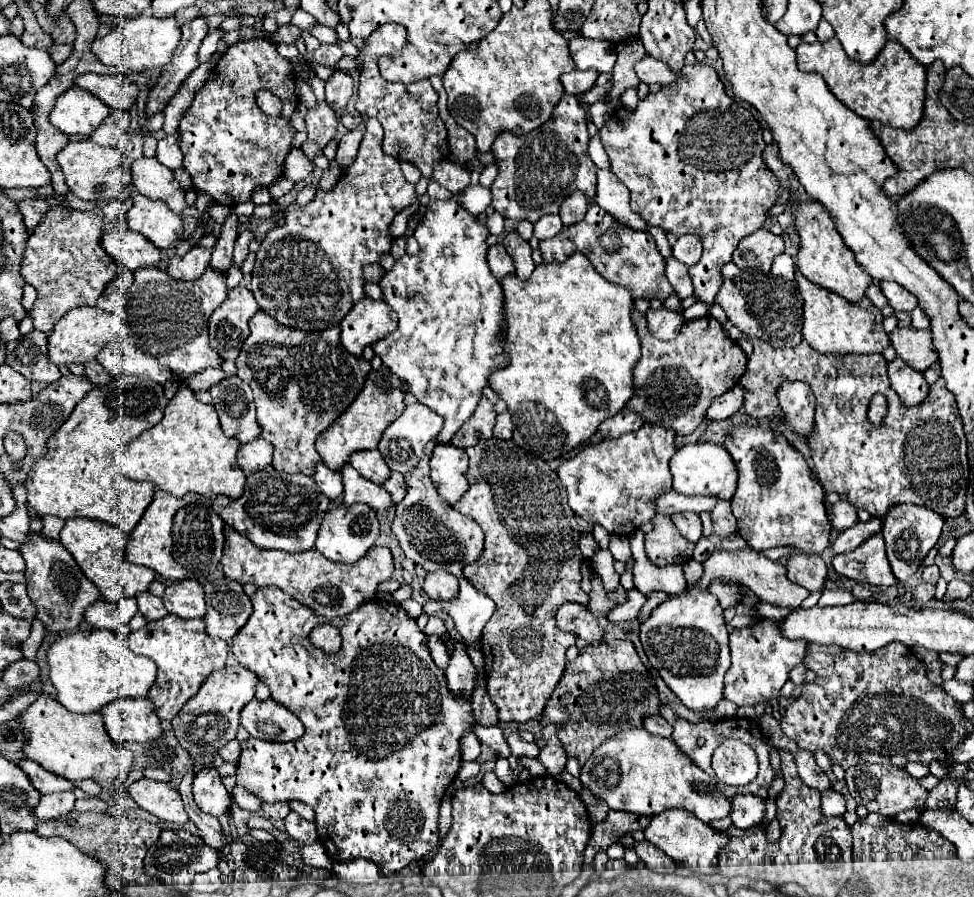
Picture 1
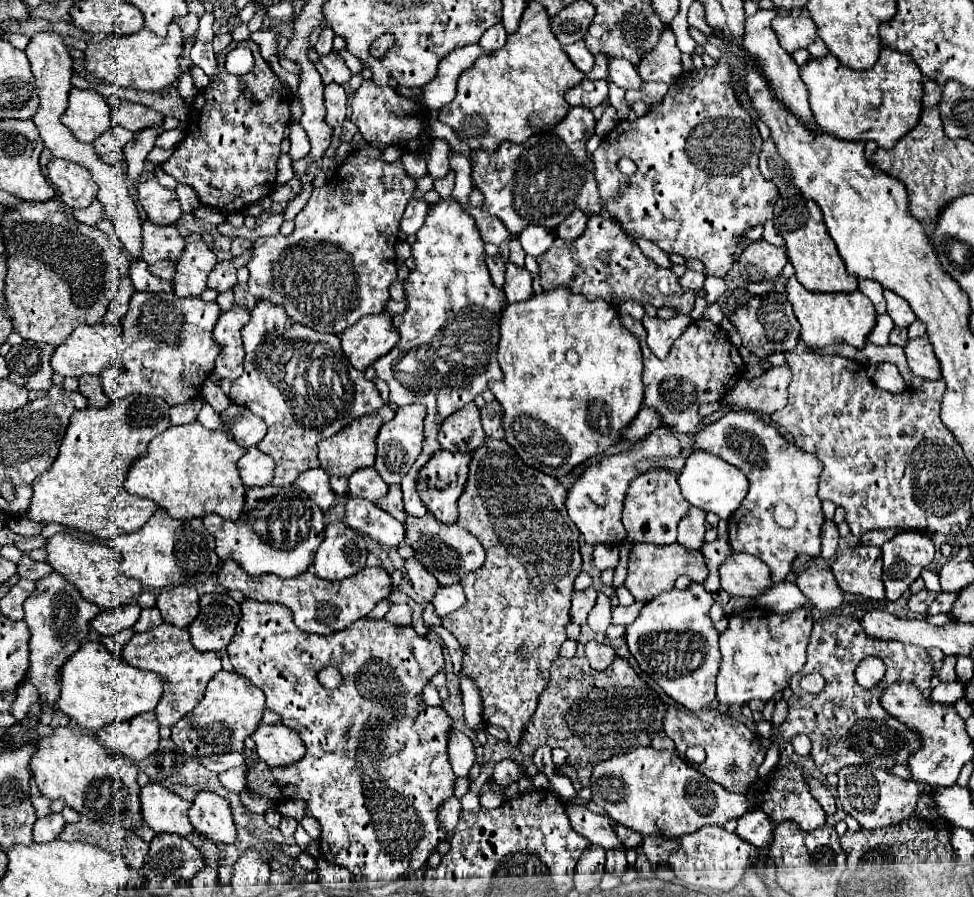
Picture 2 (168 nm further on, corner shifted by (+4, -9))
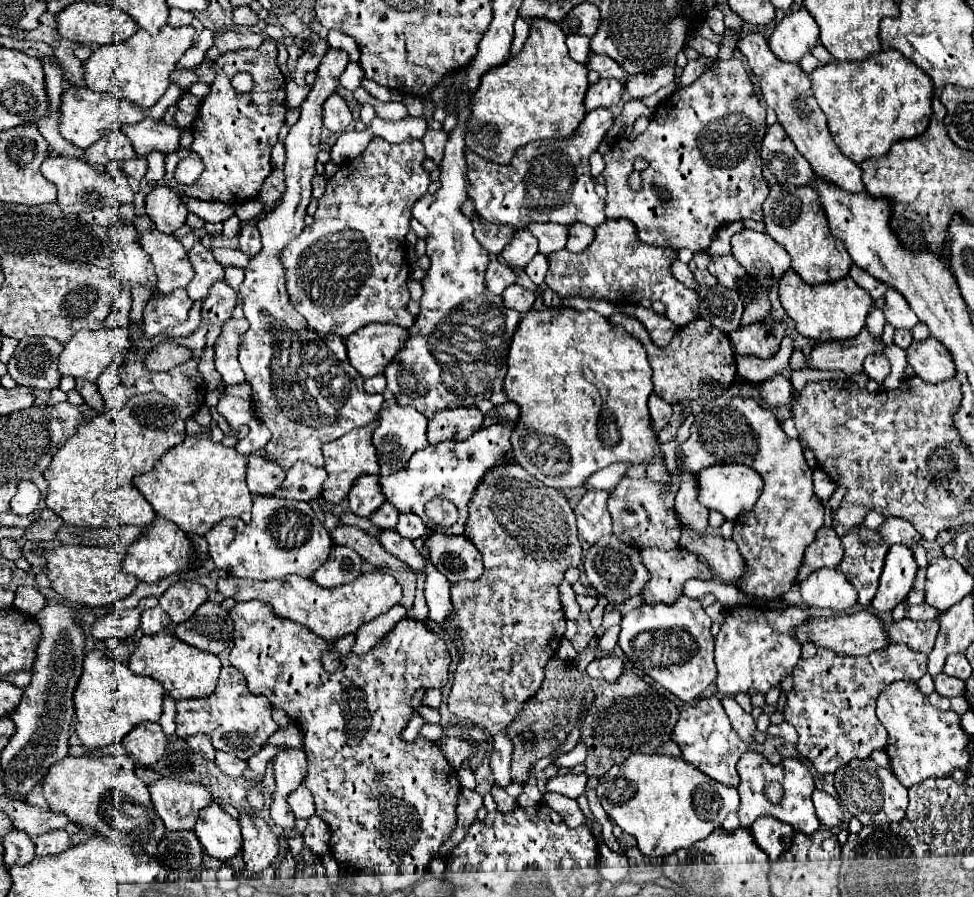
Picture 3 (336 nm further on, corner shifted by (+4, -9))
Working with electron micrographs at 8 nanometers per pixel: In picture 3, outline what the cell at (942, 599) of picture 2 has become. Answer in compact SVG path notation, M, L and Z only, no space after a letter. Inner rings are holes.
M926 603L920 605L910 605L906 609L906 619L914 619L914 621L928 621L928 619L936 619L936 609L928 607Z

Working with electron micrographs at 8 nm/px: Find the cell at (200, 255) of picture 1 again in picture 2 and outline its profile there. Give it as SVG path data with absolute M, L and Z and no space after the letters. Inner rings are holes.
M192 241L186 245L182 257L176 265L176 275L172 279L174 295L196 297L206 289L208 273L216 265L216 255L204 241Z

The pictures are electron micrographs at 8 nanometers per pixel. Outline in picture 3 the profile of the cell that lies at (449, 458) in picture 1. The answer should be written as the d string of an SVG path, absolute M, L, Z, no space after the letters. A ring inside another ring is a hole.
M502 421L498 425L476 431L466 441L444 441L438 445L428 445L422 451L416 451L404 471L398 471L386 479L380 479L380 487L382 487L382 493L386 495L386 501L390 501L396 507L396 511L400 511L400 513L420 515L426 521L428 529L438 529L424 515L424 505L432 497L448 499L450 503L454 503L458 507L458 521L454 523L452 529L446 527L446 533L450 533L450 535L462 533L466 517L468 517L468 501L470 501L472 493L476 491L478 483L482 483L486 471L490 471L498 465L514 463L512 453L510 453L512 451L510 435L512 435L516 423L518 421Z

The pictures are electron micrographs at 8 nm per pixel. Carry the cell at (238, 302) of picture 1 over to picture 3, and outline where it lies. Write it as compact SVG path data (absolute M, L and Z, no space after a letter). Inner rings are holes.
M230 319L214 345L216 351L216 371L222 375L224 385L242 383L244 371L238 363L238 347L242 341L242 335L248 331L246 319Z

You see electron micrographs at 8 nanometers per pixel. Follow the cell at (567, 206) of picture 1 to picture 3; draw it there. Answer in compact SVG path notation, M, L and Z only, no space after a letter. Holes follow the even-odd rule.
M574 223L570 227L570 235L568 235L568 243L566 249L572 253L580 253L584 251L590 243L594 241L594 229L584 225L584 223Z

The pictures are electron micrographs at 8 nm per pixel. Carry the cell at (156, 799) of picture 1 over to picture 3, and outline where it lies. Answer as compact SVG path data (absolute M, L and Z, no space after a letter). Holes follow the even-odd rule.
M164 777L148 785L152 805L158 811L168 831L194 829L204 807L212 805L212 795L198 783L184 783L174 777Z

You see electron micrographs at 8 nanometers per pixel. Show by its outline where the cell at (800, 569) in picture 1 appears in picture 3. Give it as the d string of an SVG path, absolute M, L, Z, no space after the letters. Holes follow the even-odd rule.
M818 569L800 583L802 599L808 607L844 611L856 605L858 593L838 569Z

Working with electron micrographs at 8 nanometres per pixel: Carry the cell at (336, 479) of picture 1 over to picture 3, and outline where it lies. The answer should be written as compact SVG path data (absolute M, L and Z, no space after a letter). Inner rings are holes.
M294 463L294 467L286 471L284 491L280 493L280 497L296 499L296 501L318 499L326 477L328 473L322 467L310 467L308 463Z

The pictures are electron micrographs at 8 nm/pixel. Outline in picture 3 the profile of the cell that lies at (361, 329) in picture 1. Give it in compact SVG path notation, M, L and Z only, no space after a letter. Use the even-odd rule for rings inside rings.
M370 323L362 331L346 337L346 349L350 365L364 377L374 377L386 369L394 355L404 347L408 329L392 323Z

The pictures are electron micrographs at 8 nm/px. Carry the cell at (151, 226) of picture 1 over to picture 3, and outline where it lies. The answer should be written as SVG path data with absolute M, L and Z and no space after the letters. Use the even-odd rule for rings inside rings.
M154 229L142 233L140 245L150 255L150 261L156 269L160 293L168 295L170 291L186 287L192 281L194 269L188 261L186 249L176 241L174 235L162 235Z

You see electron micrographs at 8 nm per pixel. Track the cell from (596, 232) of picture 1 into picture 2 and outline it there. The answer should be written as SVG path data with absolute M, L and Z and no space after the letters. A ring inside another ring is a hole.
M590 215L586 223L586 231L578 239L574 241L556 239L552 247L546 253L542 253L536 261L540 265L540 283L542 289L546 291L566 285L572 291L582 293L586 299L602 297L612 305L620 305L632 299L640 305L650 303L654 307L664 307L670 301L670 307L678 307L686 315L690 315L690 311L694 309L696 293L684 291L678 285L676 281L678 277L674 273L660 269L654 261L644 257L640 247L632 239L628 239L626 231L622 231L622 225L610 217ZM662 277L666 289L662 289L660 285Z

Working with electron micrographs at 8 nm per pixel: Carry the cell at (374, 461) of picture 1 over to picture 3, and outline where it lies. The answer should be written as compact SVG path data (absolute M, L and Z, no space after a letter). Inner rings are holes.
M376 475L358 477L350 489L348 501L350 501L350 511L360 517L370 517L374 511L378 511L378 507L386 501L380 491L378 477Z

